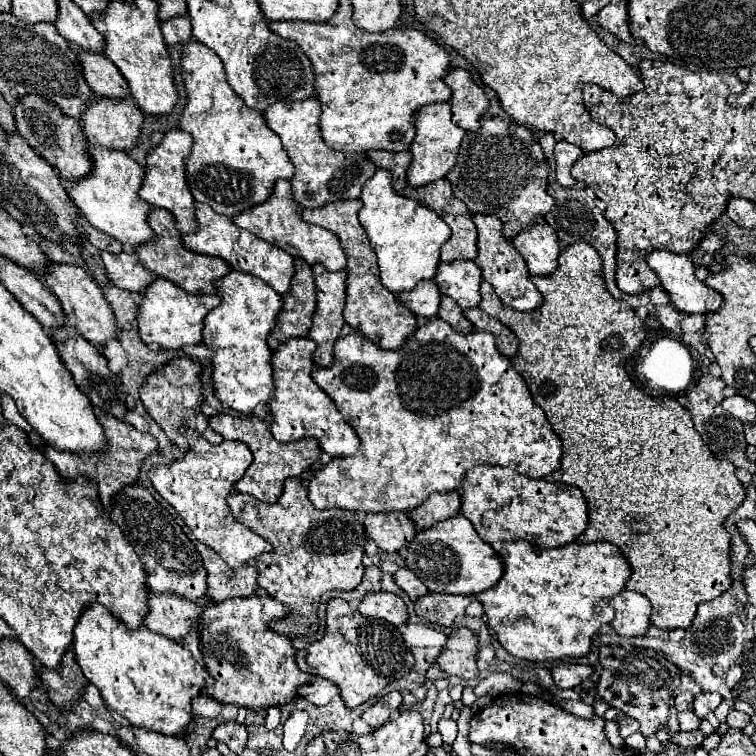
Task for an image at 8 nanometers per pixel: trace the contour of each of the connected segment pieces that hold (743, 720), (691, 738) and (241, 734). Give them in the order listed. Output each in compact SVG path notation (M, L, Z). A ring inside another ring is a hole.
M732 710L730 714L728 714L728 726L730 728L744 728L744 726L748 726L750 724L750 716L748 714L744 714L744 712L738 712L738 710Z
M692 730L692 732L678 732L674 734L672 742L676 742L682 748L698 748L704 742L704 734L700 730Z
M228 720L224 724L218 724L212 730L212 738L218 742L224 742L234 754L242 754L246 740L248 740L248 732L242 724L236 724L234 720Z

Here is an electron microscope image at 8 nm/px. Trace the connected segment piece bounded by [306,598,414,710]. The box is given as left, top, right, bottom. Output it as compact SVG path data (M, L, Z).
M334 598L328 602L328 606L326 606L326 634L320 640L308 644L306 652L308 652L306 664L310 666L310 672L334 682L340 688L340 696L342 696L346 708L350 708L350 710L368 702L370 698L374 698L382 688L386 688L394 680L400 680L414 666L414 656L412 656L410 648L404 644L402 634L396 626L392 626L384 620L378 620L378 618L364 618L358 610L352 610L350 604L342 598Z

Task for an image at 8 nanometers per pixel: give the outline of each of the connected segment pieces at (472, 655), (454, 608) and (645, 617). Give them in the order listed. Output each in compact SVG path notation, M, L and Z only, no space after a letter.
M456 628L448 636L448 642L442 648L436 664L448 676L458 676L458 678L470 680L470 678L478 678L476 654L478 654L476 634L468 628Z
M428 592L426 596L414 602L414 610L424 624L440 624L452 626L456 616L464 614L466 606L472 602L470 596L454 596L454 594L434 594Z
M622 590L612 598L614 618L610 626L618 636L644 636L650 626L650 602L640 592Z

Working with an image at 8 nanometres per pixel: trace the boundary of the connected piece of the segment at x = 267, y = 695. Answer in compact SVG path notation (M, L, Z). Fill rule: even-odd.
M230 598L202 608L198 634L206 670L214 678L214 684L204 690L204 694L218 702L250 710L266 710L274 704L280 706L294 700L298 696L296 688L308 684L310 674L296 666L296 650L292 648L290 638L268 628L270 620L284 618L286 614L288 608L274 598ZM240 600L246 600L248 606L242 606Z

